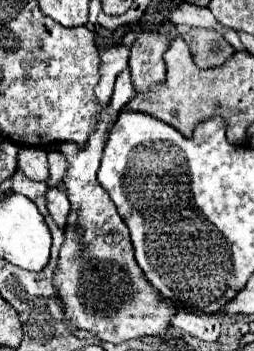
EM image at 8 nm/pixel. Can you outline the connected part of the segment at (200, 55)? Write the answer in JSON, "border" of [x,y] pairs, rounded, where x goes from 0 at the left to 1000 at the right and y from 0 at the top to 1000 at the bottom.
{"border":[[[752,80],[736,97],[720,97],[720,114],[736,120],[760,154],[760,177],[783,194],[870,188],[925,154],[917,131],[846,85]]]}

